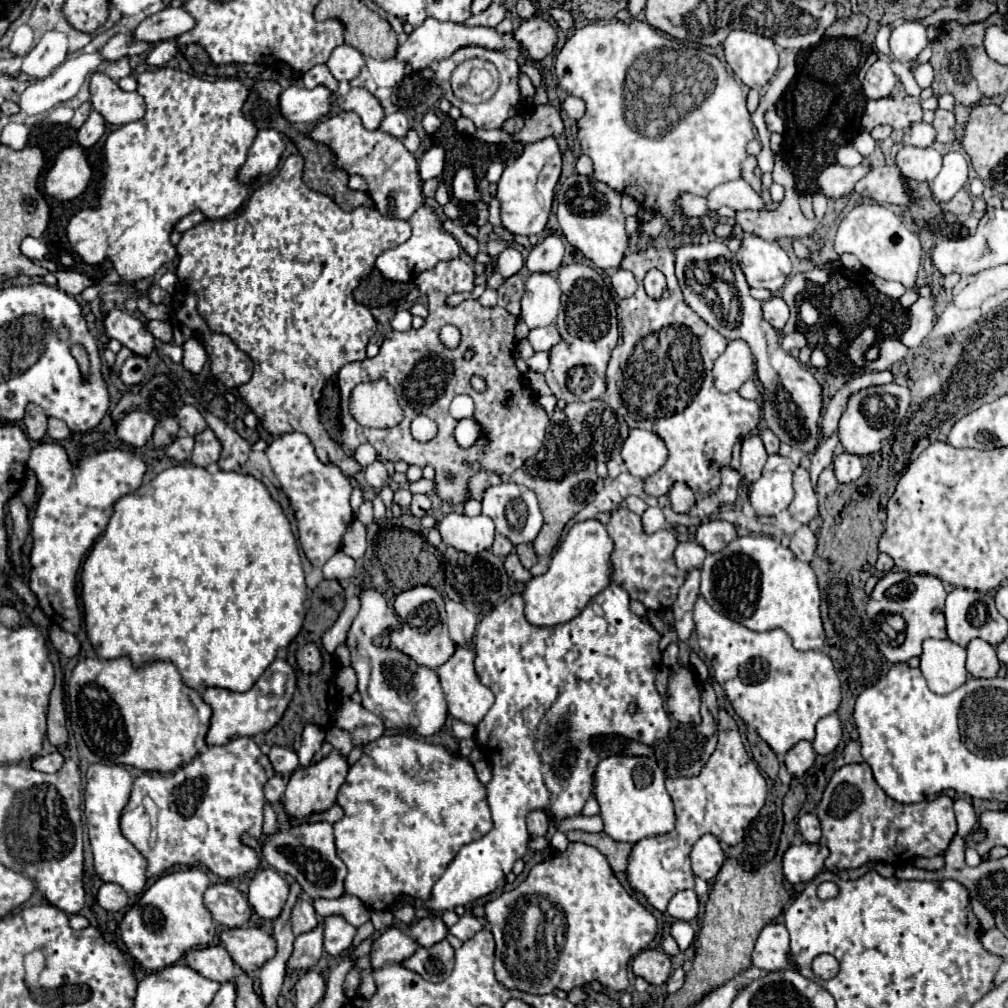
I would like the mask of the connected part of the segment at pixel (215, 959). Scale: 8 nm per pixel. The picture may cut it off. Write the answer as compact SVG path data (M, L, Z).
M222 944L196 948L186 954L186 962L192 970L200 972L204 978L214 982L230 982L236 976L236 964Z

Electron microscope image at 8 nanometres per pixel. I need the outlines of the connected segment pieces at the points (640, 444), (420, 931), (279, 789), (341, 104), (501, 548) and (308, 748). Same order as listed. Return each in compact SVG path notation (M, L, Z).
M632 430L622 448L624 464L628 472L638 478L648 478L664 466L668 460L668 448L660 436L648 430Z
M422 918L422 920L416 920L412 926L410 926L410 936L412 940L416 940L418 946L424 946L424 948L430 948L432 944L438 944L440 940L446 938L448 934L448 928L446 924L440 920L440 918Z
M272 776L272 778L266 782L266 786L264 786L266 800L268 800L270 804L280 802L280 798L282 798L282 794L284 794L284 788L286 788L286 782L284 782L280 776Z
M350 88L346 96L336 98L336 106L340 110L356 112L368 130L380 128L380 122L384 118L384 110L380 102L366 88Z
M496 534L494 544L492 544L492 552L494 552L496 556L500 556L500 558L506 558L512 550L514 550L514 544L512 544L508 538L504 538L502 534Z
M308 724L302 732L302 740L300 740L300 748L298 748L298 756L300 756L300 764L308 766L312 756L318 752L318 748L324 742L324 728L316 726L316 724Z

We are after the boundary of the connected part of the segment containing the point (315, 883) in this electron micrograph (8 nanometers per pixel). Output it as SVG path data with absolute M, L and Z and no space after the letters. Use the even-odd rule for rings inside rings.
M316 822L298 828L280 830L262 842L262 858L276 870L290 874L310 898L340 898L344 894L344 878L348 870L336 856L332 824Z

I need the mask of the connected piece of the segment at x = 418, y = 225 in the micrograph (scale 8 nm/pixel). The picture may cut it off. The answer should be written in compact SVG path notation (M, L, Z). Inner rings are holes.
M424 204L422 208L418 208L418 210L410 216L408 222L410 222L410 226L412 226L412 236L410 236L404 244L400 244L400 246L396 246L396 248L392 248L392 250L386 250L386 252L376 260L376 268L378 268L380 274L382 274L386 280L390 280L390 282L408 282L408 280L414 280L418 274L422 274L424 270L434 268L438 262L458 258L458 254L460 254L460 244L458 244L458 240L456 240L450 232L446 232L446 230L442 228L442 222L440 222L438 214L436 214L430 206Z

